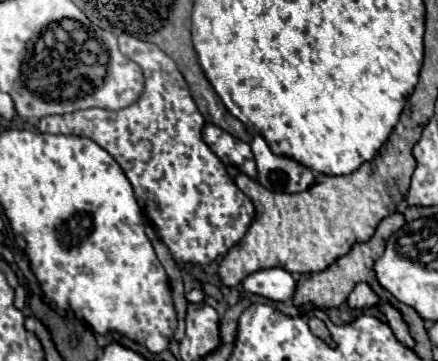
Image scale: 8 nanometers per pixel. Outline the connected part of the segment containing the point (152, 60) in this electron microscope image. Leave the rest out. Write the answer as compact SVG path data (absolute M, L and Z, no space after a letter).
M127 34L119 36L119 50L125 56L129 56L133 62L137 62L145 74L145 90L137 102L117 112L103 110L103 108L89 108L89 110L77 110L71 114L45 116L43 120L39 120L37 130L47 134L83 136L99 144L103 150L107 150L123 168L125 176L129 178L135 190L141 210L147 214L149 222L155 226L157 236L169 246L173 258L183 262L193 262L193 264L209 264L211 260L215 260L219 254L225 254L235 242L243 238L255 214L255 206L235 186L235 182L229 178L221 160L203 142L201 128L205 124L205 118L197 110L197 104L193 102L189 94L187 82L183 74L177 70L175 62L159 46L151 42L143 42Z

